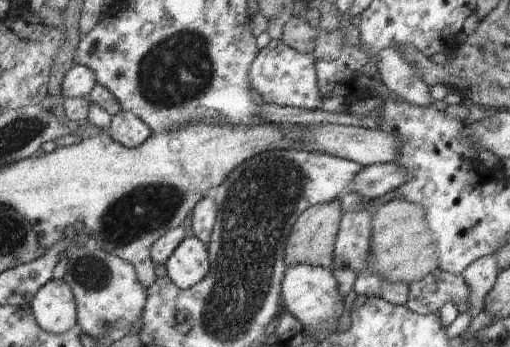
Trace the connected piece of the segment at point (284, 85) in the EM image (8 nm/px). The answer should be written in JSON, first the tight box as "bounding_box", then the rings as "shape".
{"bounding_box":[250,39,324,110],"shape":[[[271,39],[266,47],[258,51],[250,65],[250,86],[262,97],[265,104],[282,108],[291,106],[302,110],[319,110],[324,98],[318,88],[316,61],[314,54],[302,54],[282,40]]]}

